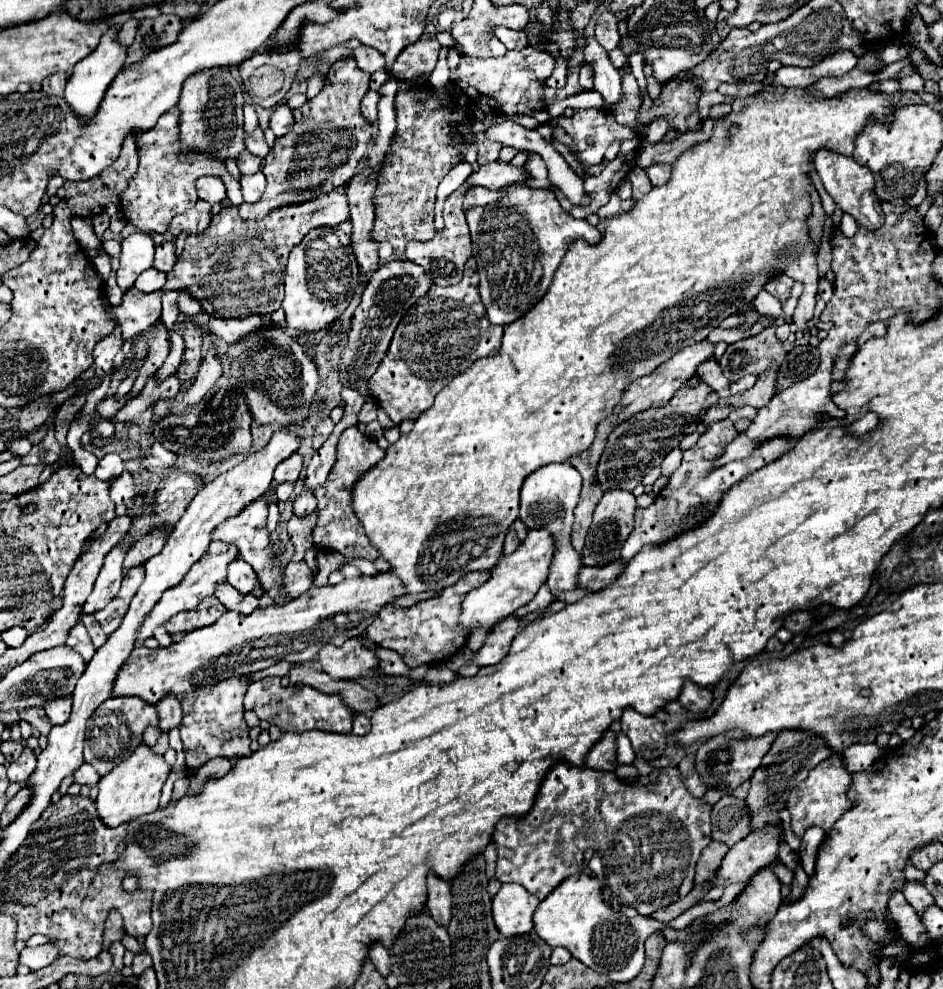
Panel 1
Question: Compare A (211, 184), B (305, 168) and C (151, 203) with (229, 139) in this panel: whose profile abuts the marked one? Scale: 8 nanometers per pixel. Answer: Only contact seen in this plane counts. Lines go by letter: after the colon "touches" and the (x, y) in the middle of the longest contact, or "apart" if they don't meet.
A: apart
B: apart
C: touches (192, 151)

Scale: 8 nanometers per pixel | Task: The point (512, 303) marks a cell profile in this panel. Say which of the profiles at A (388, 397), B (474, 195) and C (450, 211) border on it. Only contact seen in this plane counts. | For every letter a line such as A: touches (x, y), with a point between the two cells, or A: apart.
A: touches (480, 295)
B: touches (488, 203)
C: touches (469, 233)

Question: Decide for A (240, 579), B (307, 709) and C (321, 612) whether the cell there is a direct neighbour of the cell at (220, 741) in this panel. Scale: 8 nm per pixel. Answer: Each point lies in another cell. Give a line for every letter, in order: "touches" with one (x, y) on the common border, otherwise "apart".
A: apart
B: touches (244, 696)
C: touches (217, 683)

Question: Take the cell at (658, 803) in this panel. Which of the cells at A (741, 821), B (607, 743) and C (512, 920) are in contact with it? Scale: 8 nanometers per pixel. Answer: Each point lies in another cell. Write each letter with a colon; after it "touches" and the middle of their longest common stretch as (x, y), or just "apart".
A: touches (710, 823)
B: touches (599, 770)
C: touches (523, 887)

